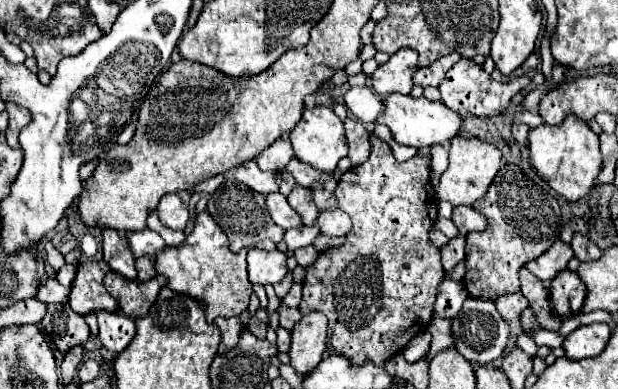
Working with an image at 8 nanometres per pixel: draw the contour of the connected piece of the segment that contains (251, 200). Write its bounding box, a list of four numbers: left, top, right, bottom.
[207,172,285,252]

